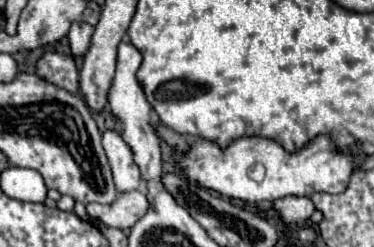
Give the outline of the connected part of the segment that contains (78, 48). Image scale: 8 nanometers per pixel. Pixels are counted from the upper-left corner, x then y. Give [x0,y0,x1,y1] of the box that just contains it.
[68,23,94,55]

